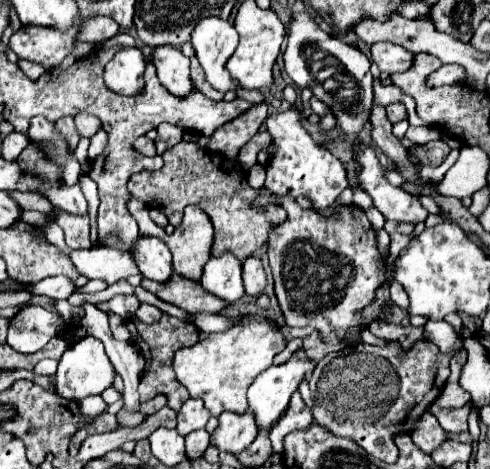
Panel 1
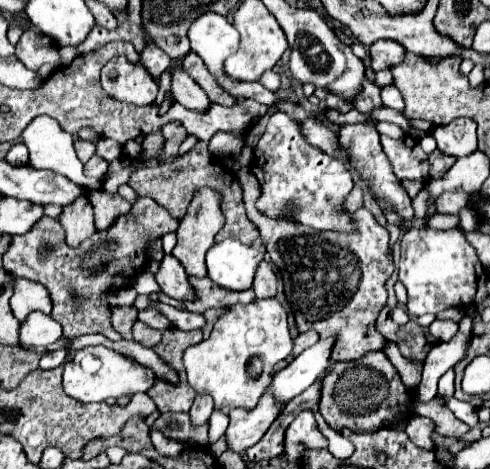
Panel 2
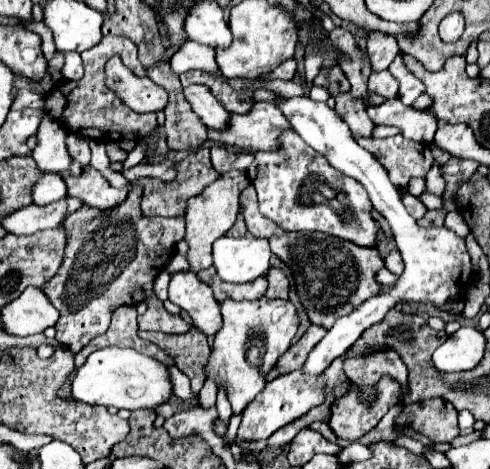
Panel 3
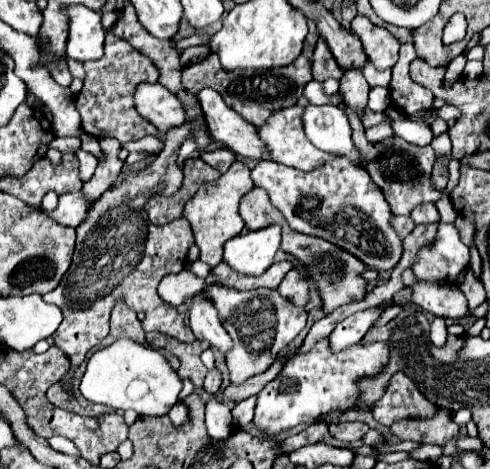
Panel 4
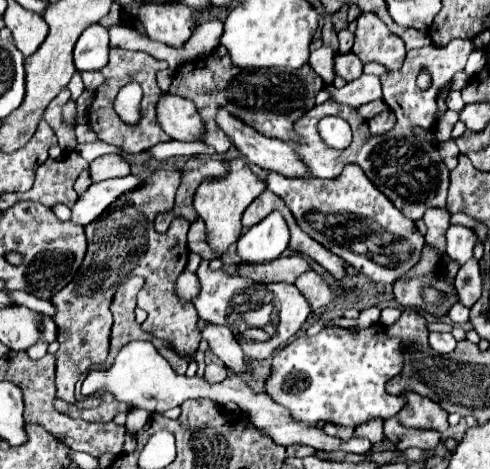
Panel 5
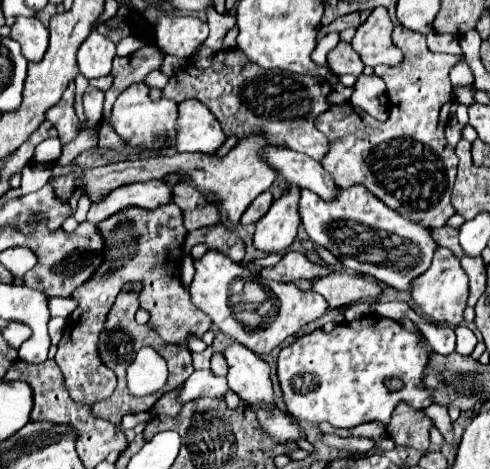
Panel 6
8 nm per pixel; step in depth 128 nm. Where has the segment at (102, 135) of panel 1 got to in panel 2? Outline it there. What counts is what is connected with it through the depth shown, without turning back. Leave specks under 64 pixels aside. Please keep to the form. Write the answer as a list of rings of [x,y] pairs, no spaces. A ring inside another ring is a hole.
[[[100,138],[100,140],[96,142],[96,154],[98,154],[100,158],[108,160],[108,162],[114,160],[114,158],[118,158],[120,152],[122,152],[120,144],[116,144],[116,142],[110,140],[110,138]]]

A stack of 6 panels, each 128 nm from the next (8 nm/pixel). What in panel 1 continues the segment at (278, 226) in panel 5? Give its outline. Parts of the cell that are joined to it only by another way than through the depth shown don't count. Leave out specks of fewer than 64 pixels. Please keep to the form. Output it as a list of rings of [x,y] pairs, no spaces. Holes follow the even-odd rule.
[[[222,254],[218,258],[210,258],[204,266],[204,274],[200,280],[202,288],[226,302],[236,302],[244,296],[244,286],[240,278],[240,260],[232,254]]]

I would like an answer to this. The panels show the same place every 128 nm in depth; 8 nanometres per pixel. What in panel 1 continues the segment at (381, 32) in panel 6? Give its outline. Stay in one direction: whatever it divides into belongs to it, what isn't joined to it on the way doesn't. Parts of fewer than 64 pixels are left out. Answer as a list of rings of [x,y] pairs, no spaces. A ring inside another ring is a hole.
[[[378,42],[370,50],[372,50],[372,60],[378,64],[380,70],[388,74],[406,72],[414,60],[414,54],[410,54],[406,48],[400,48],[392,42]]]

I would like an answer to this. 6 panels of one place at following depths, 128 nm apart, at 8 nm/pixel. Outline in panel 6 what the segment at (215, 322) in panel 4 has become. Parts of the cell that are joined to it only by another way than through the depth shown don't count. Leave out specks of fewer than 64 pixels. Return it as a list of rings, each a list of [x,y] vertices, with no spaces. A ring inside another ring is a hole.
[[[230,340],[222,354],[228,362],[228,386],[232,392],[236,392],[244,402],[274,406],[270,366],[236,340]]]

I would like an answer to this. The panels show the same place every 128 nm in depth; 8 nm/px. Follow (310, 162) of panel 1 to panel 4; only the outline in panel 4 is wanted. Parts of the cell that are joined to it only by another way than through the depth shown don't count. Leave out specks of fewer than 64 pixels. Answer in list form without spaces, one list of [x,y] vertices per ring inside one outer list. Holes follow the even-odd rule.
[[[334,158],[334,160],[320,164],[320,168],[314,168],[312,172],[300,172],[296,168],[288,168],[272,160],[260,160],[252,168],[250,176],[254,180],[254,186],[264,188],[268,192],[268,198],[278,208],[278,212],[288,220],[288,226],[294,232],[312,234],[312,236],[330,240],[332,244],[352,252],[356,258],[360,258],[364,264],[368,264],[374,270],[388,270],[398,264],[400,254],[402,254],[402,240],[396,236],[396,232],[388,224],[392,216],[390,206],[384,200],[380,188],[372,184],[372,178],[368,176],[368,172],[360,170],[350,160]]]

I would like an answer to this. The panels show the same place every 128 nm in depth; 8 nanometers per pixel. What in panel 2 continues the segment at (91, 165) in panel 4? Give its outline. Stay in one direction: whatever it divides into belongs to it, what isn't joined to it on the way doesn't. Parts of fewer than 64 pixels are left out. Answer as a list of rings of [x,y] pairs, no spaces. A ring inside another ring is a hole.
[[[74,136],[74,148],[76,148],[76,154],[78,154],[78,158],[80,158],[82,162],[88,162],[90,156],[94,154],[94,150],[96,150],[96,146],[94,146],[92,142],[80,140],[78,136]]]

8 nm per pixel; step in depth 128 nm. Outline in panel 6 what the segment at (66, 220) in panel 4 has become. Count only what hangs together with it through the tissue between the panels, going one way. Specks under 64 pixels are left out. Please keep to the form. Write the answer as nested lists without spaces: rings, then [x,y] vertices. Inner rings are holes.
[[[166,180],[132,182],[132,184],[124,184],[112,192],[108,192],[102,200],[92,202],[86,218],[88,218],[88,222],[98,224],[122,208],[128,208],[128,206],[156,208],[170,200],[172,200],[172,186]]]

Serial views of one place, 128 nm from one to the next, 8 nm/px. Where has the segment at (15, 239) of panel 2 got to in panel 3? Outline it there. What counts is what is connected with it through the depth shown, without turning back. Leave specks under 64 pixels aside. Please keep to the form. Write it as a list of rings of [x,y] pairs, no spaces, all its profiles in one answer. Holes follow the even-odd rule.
[[[132,188],[120,206],[104,212],[82,206],[62,224],[68,232],[64,260],[60,270],[42,286],[42,290],[60,312],[56,340],[72,352],[80,352],[92,338],[104,334],[110,326],[114,308],[120,304],[136,304],[140,300],[148,302],[146,314],[140,316],[140,328],[154,328],[156,332],[166,334],[182,334],[190,328],[180,316],[168,314],[150,290],[154,278],[170,260],[174,244],[182,240],[184,228],[148,228],[150,218],[142,214],[140,198],[142,188]]]

